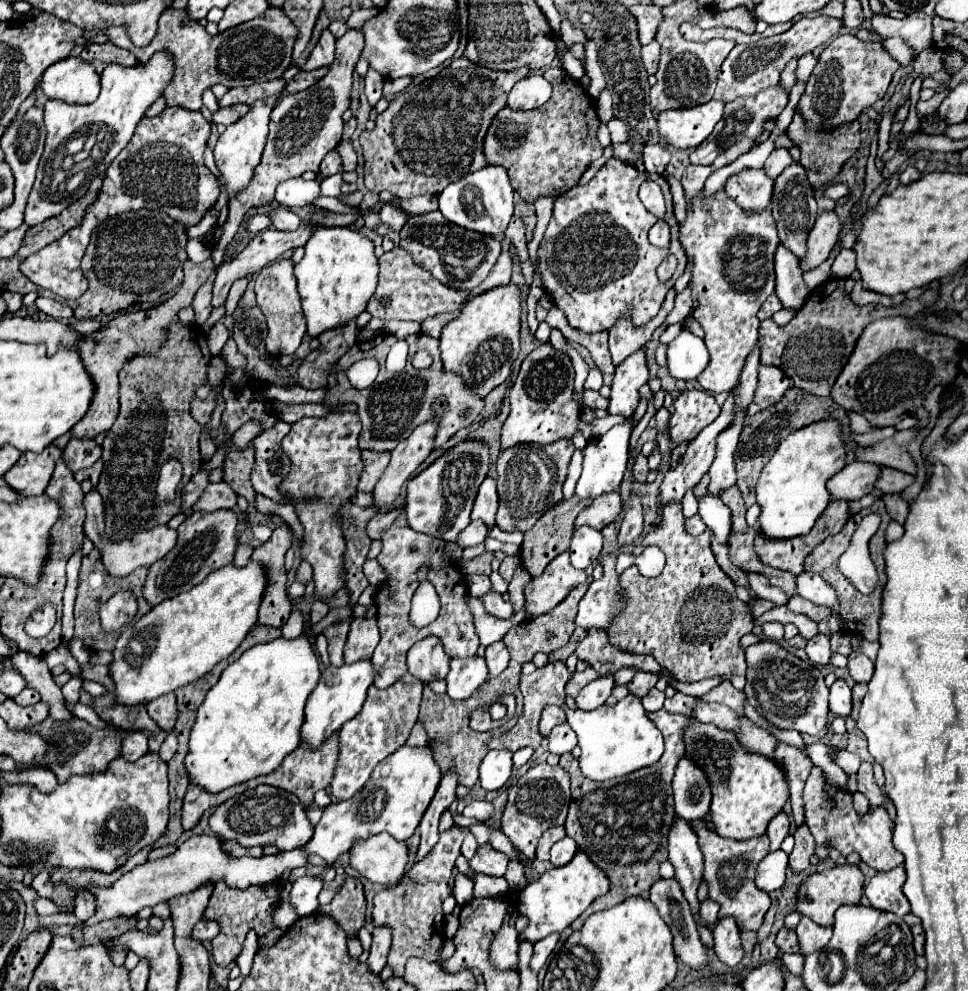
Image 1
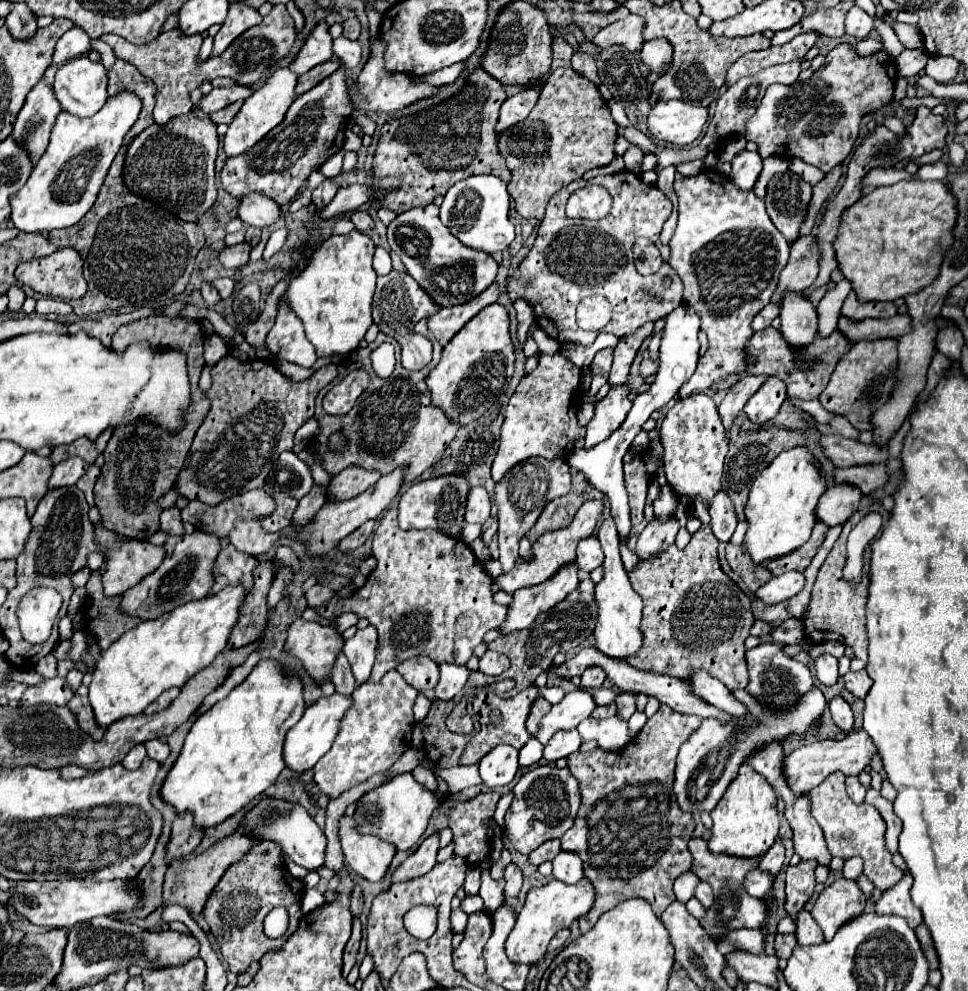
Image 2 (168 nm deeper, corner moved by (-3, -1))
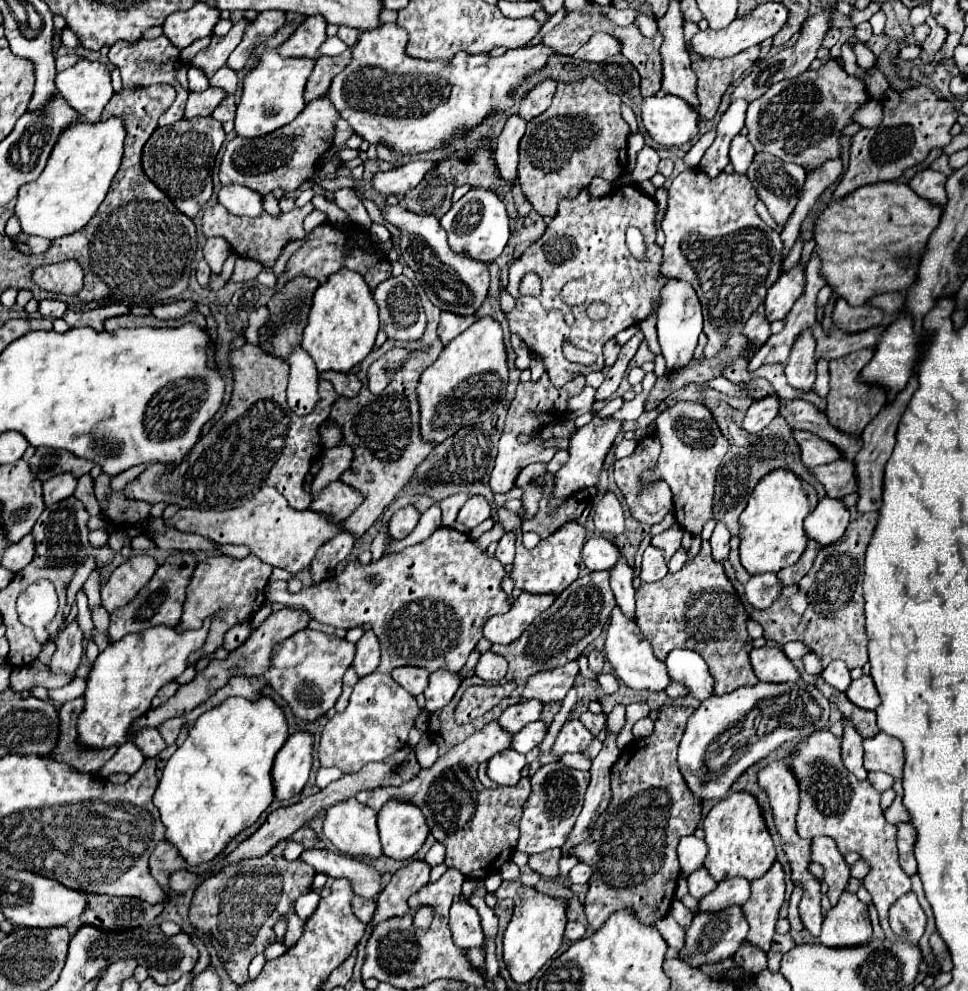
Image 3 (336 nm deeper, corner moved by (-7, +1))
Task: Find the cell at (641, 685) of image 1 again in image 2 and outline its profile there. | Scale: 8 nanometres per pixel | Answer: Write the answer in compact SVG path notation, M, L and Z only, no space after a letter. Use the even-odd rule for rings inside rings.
M621 692L621 694L615 698L617 708L619 708L619 714L617 714L617 716L623 716L625 720L629 720L631 714L637 710L637 708L635 708L635 698L637 698L635 692Z

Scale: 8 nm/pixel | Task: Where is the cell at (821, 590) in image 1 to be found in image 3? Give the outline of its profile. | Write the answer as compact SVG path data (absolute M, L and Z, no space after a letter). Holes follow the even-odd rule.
M757 574L743 588L747 602L757 610L769 608L783 590L783 586L779 586L777 574Z

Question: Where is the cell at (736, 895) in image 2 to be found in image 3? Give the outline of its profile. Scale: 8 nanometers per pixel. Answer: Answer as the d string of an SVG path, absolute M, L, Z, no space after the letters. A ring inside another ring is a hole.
M731 906L719 914L697 914L685 934L685 946L679 950L679 958L691 968L699 968L703 964L717 964L725 958L733 958L741 942L745 940L747 930L749 926L739 906Z

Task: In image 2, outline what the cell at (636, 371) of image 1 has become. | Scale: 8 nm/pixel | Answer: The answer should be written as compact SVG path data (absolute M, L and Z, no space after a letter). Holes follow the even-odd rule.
M627 384L611 386L609 394L595 404L595 416L587 424L585 448L599 444L599 440L605 440L611 432L615 432L627 418L629 410L631 410L629 386Z

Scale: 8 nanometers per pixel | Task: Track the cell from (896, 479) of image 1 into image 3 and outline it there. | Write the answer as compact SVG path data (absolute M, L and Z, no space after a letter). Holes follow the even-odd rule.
M841 458L831 464L815 466L809 470L817 482L823 484L827 498L843 498L855 492L855 466L853 462L843 462Z

